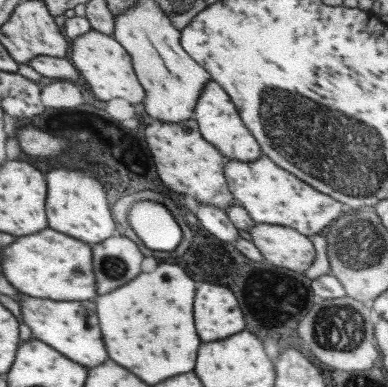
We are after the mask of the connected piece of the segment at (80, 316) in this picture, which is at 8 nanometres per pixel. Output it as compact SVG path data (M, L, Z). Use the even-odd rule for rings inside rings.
M18 292L19 311L23 323L29 327L31 337L38 339L64 355L67 359L81 364L86 369L95 367L107 359L107 353L101 343L100 329L93 300L85 302L51 302L35 299Z

